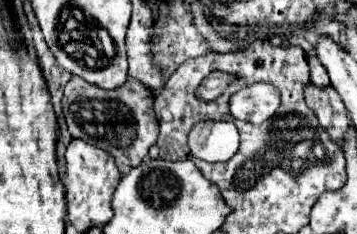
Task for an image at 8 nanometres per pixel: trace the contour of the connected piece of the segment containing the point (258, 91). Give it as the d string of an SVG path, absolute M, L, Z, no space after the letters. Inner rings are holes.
M252 84L238 90L230 98L230 112L250 124L262 124L270 120L280 104L280 92L272 84Z

